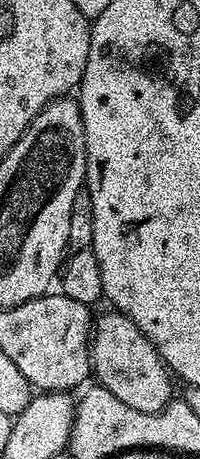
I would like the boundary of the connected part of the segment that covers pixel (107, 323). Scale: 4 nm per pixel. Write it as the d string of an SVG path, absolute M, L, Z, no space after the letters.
M107 311L95 317L92 339L88 346L92 363L91 375L94 380L96 376L95 383L110 390L114 398L126 402L126 406L133 410L142 410L146 414L162 411L174 398L172 373L150 342L150 338L146 338L146 334L142 334L142 330L134 326L131 318L122 312Z

